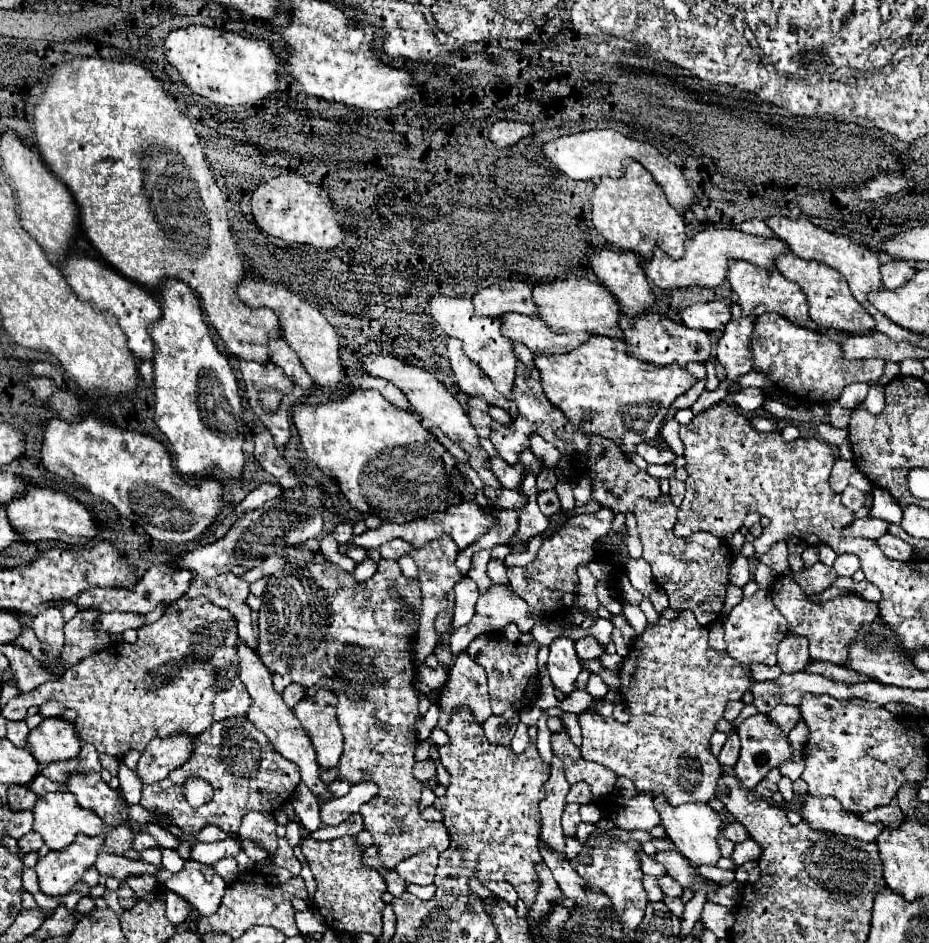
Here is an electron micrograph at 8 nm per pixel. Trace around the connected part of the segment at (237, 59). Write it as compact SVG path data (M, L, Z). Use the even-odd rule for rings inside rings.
M206 25L176 29L164 43L166 61L172 63L192 93L220 105L254 105L278 89L276 53L270 41L246 39L236 33L224 33Z

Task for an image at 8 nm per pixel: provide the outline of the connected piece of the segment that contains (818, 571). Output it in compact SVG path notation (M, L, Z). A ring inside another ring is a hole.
M824 563L804 567L802 573L792 573L792 575L794 575L794 581L802 587L802 591L810 597L820 595L824 589L828 589L838 579L834 567L828 567Z

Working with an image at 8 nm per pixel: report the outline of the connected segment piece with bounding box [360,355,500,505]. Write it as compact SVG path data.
M364 355L364 357L360 357L360 365L362 365L362 369L364 369L368 375L386 379L386 381L390 381L392 385L396 385L396 387L406 395L406 399L410 401L410 405L414 407L414 411L416 411L418 415L422 415L424 421L428 419L428 423L440 427L452 441L460 443L460 445L470 453L470 465L478 471L480 479L482 479L484 485L486 485L484 495L488 497L488 505L494 505L496 491L498 491L500 483L498 483L498 479L484 467L488 455L486 455L486 451L480 447L478 435L476 435L474 427L470 427L468 415L464 413L464 409L460 407L460 403L452 397L452 393L444 387L444 383L436 377L436 373L430 373L430 371L426 371L426 369L408 365L408 363L404 363L404 361L400 361L400 359L392 357L392 355Z

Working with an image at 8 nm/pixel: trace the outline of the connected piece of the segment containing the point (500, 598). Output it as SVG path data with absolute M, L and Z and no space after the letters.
M490 585L488 591L480 595L478 598L478 603L476 603L476 615L472 617L472 621L468 625L462 625L454 631L454 635L450 637L450 651L454 655L462 653L468 643L472 639L476 639L478 635L482 633L490 633L492 631L501 631L508 625L508 623L516 623L518 629L522 633L530 633L532 631L532 625L538 621L538 617L528 617L528 607L526 603L508 587L508 585Z

